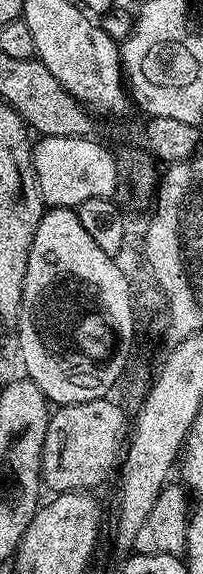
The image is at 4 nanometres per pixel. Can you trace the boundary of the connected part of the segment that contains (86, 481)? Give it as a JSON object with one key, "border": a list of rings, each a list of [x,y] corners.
{"border":[[[108,397],[90,399],[90,403],[70,403],[61,405],[49,416],[46,427],[46,439],[42,447],[42,463],[40,464],[40,476],[45,490],[53,494],[79,493],[81,491],[95,490],[95,485],[103,483],[117,464],[118,456],[122,451],[122,444],[126,439],[126,421],[120,414],[118,406]]]}

